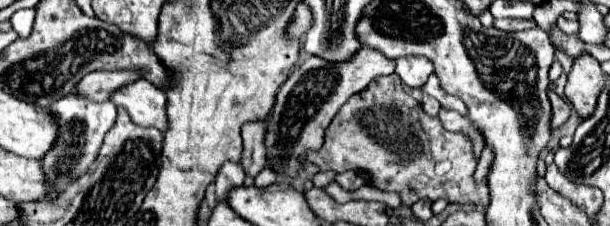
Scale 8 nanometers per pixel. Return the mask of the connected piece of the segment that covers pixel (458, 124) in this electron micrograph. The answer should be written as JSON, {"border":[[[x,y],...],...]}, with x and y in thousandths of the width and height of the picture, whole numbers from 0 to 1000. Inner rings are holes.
{"border":[[[721,478],[721,531],[725,531],[725,549],[738,575],[738,584],[767,584],[770,593],[770,611],[774,611],[774,628],[777,628],[777,673],[780,681],[787,681],[790,673],[790,593],[770,549],[770,531],[764,522],[764,513],[754,513],[751,496],[744,496],[744,487],[731,487],[731,478]]]}

